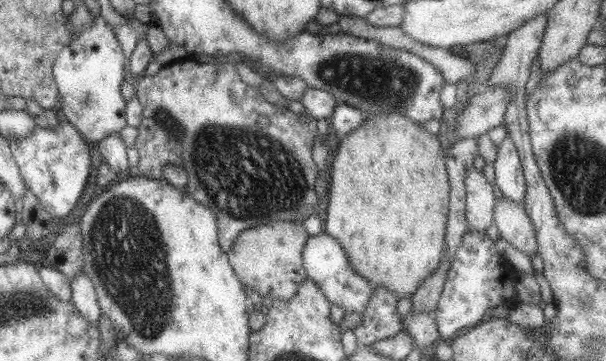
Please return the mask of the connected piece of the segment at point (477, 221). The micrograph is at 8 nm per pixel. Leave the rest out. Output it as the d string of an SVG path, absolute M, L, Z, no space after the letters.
M468 168L463 177L465 187L464 217L469 230L485 231L494 224L494 204L491 183L483 171Z

